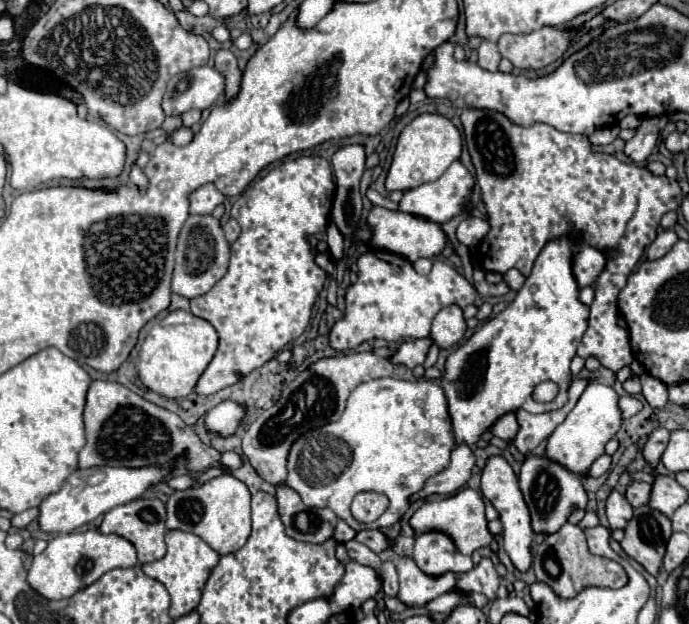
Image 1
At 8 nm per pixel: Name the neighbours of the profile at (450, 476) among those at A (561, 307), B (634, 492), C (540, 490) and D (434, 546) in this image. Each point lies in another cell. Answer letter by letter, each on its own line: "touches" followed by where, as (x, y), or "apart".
A: touches (465, 443)
B: apart
C: apart
D: apart

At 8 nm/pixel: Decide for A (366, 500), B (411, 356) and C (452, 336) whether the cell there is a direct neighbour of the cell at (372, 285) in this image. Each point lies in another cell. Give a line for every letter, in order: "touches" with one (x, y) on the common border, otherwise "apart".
A: apart
B: touches (412, 339)
C: touches (438, 312)

